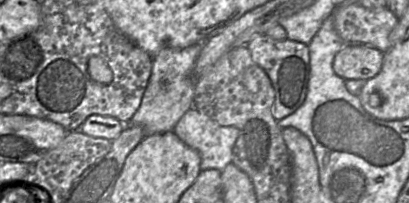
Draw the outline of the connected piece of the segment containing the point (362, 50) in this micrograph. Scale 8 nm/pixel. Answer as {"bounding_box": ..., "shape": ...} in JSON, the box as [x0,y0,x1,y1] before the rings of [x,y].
{"bounding_box":[332,44,384,81],"shape":[[[353,44],[346,45],[334,57],[332,68],[343,80],[367,81],[382,69],[384,54],[376,48]]]}

